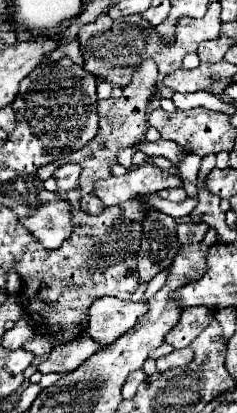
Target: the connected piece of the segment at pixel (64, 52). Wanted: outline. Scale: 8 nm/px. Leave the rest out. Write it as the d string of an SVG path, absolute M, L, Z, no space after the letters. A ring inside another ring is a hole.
M73 40L73 42L69 42L69 44L59 46L55 52L51 52L51 56L49 56L49 58L51 58L53 62L57 62L57 60L61 60L61 58L71 58L75 64L83 66L83 56L81 56L79 42L77 42L77 40Z

